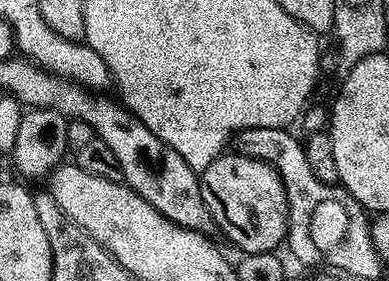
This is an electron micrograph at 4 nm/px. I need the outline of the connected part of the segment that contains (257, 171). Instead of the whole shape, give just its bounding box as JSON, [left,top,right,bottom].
[199,152,288,254]

